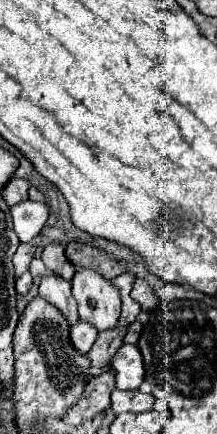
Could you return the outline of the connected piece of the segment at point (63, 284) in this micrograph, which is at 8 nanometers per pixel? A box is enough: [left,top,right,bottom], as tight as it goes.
[40,274,78,326]

